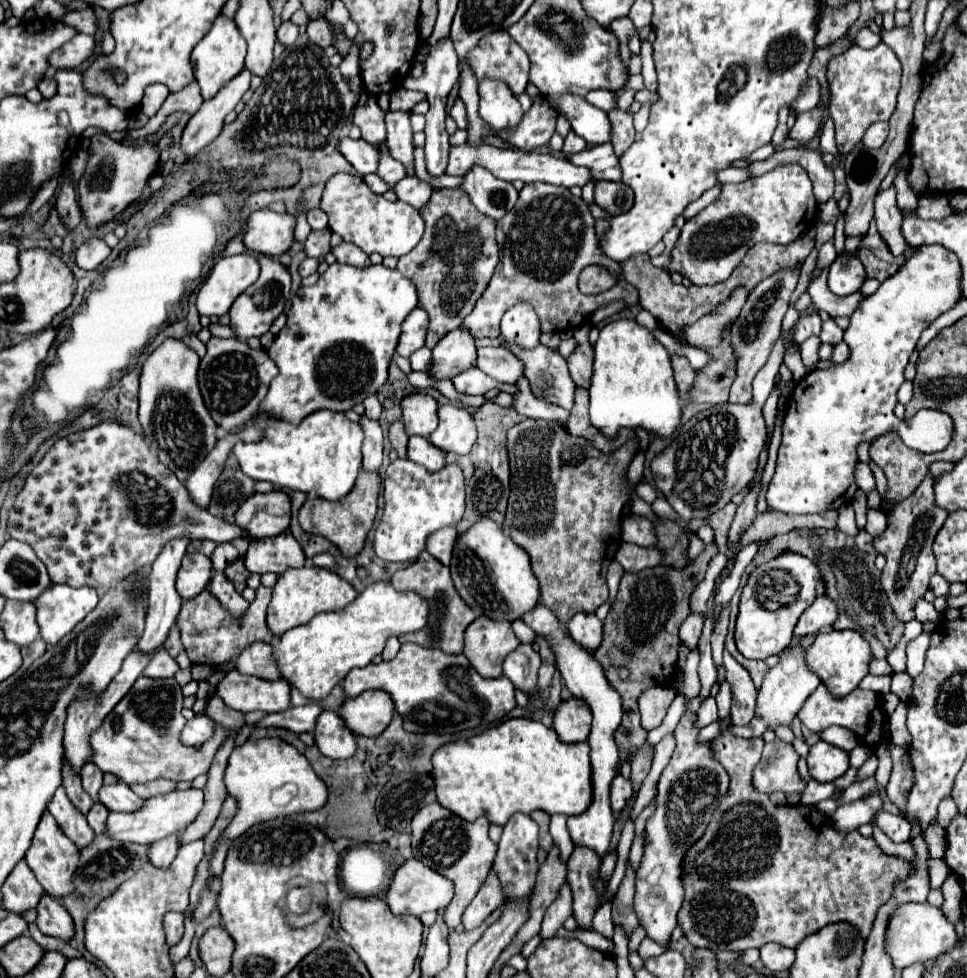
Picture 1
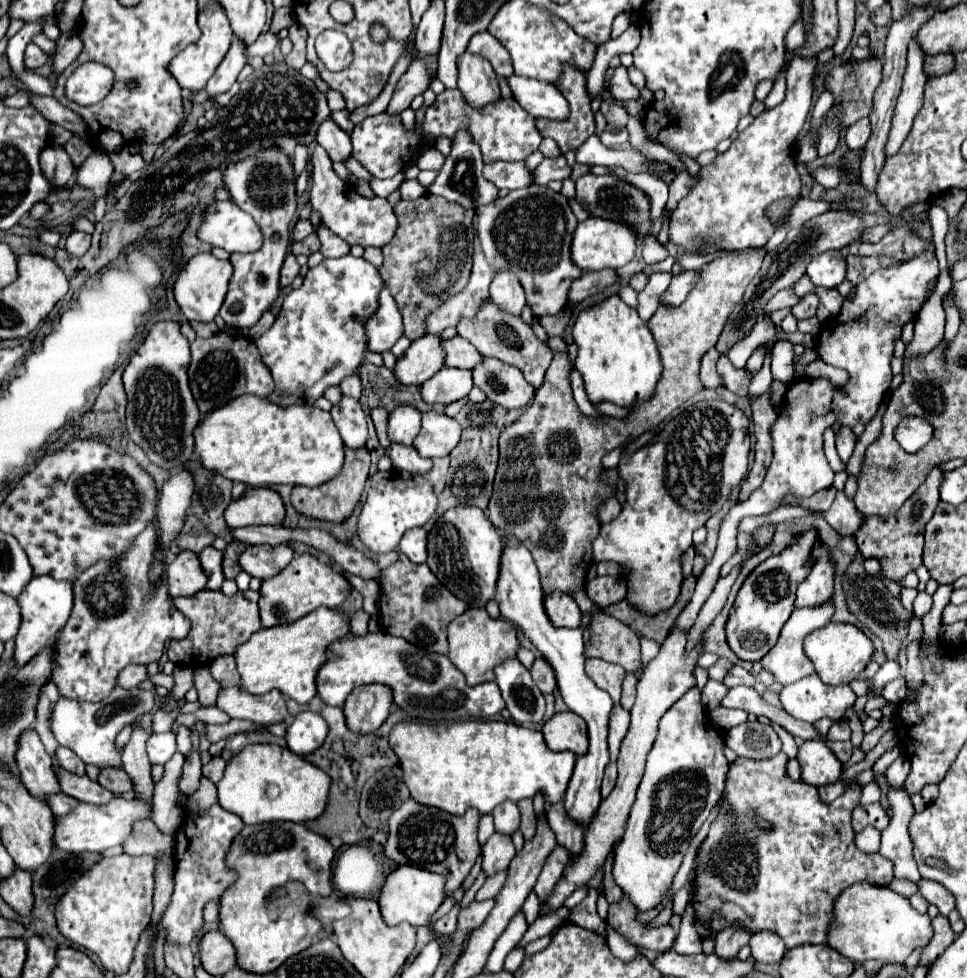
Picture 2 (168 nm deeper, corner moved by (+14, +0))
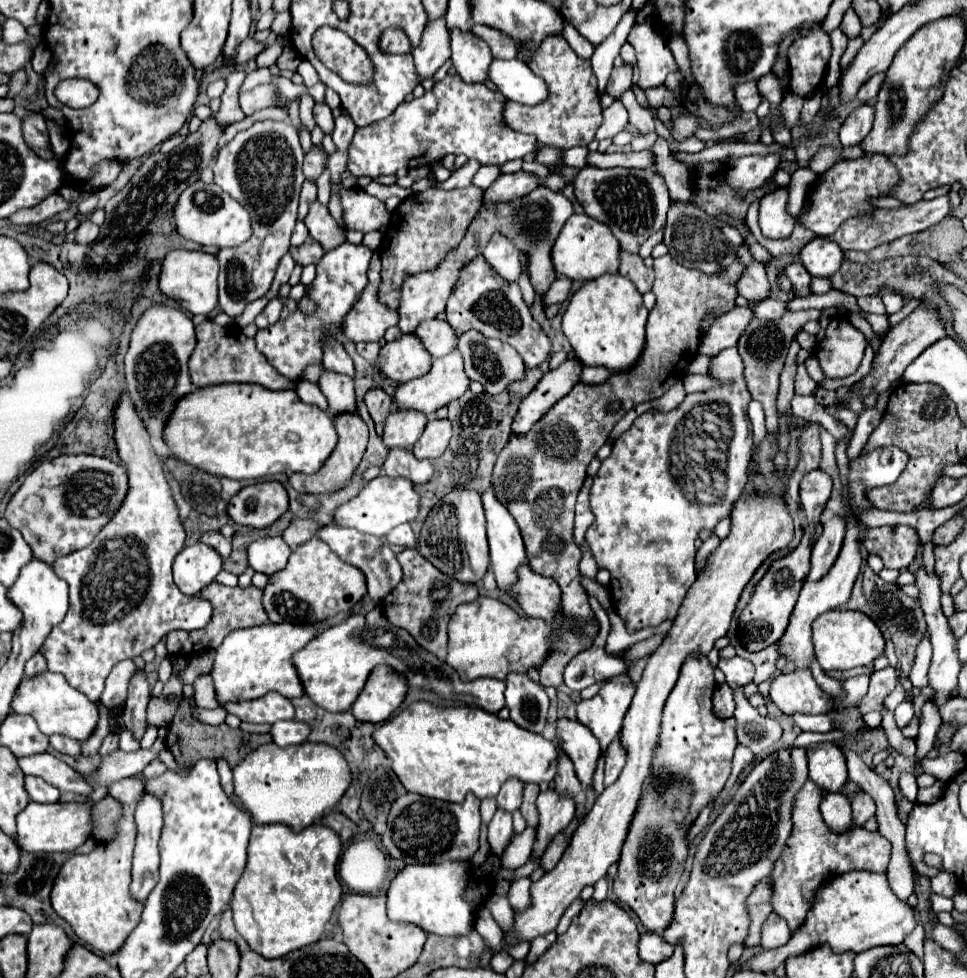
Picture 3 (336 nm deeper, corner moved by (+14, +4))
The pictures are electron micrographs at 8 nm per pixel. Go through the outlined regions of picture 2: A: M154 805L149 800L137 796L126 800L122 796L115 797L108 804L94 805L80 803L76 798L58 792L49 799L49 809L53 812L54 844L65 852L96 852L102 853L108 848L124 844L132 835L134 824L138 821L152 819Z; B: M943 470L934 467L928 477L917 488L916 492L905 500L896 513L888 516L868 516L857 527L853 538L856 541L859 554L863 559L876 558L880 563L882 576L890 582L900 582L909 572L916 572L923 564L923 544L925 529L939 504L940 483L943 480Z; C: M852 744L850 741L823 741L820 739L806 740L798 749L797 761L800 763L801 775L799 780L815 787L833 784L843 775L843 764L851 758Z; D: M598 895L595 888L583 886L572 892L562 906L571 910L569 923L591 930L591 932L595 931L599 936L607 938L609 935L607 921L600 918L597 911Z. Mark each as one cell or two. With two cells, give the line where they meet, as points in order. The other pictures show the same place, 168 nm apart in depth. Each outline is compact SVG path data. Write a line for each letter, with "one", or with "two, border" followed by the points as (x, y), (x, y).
A: two, border (80, 804), (66, 815), (54, 817)
B: one
C: two, border (827, 741), (826, 745), (843, 763)
D: two, border (588, 887), (585, 896), (570, 909)

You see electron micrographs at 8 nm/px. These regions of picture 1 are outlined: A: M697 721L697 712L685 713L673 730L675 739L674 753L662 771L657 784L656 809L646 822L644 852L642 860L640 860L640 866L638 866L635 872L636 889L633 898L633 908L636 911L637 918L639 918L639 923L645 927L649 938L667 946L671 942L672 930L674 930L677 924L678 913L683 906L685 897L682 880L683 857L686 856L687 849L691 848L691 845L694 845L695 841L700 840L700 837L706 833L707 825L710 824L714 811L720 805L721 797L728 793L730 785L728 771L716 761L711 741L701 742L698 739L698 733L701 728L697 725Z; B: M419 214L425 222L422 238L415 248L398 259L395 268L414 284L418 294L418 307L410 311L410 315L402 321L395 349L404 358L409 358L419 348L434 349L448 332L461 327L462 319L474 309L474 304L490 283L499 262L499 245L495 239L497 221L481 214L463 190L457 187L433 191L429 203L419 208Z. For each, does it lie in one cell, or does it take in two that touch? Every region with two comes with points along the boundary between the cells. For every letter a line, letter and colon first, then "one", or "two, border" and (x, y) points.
A: one
B: two, border (418, 307), (425, 312), (427, 318), (425, 346)

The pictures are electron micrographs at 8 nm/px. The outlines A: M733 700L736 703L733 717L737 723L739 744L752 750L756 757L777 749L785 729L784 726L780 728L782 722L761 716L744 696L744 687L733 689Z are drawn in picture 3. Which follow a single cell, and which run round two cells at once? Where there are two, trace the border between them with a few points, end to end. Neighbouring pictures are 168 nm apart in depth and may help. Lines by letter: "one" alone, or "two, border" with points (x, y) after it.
A: one

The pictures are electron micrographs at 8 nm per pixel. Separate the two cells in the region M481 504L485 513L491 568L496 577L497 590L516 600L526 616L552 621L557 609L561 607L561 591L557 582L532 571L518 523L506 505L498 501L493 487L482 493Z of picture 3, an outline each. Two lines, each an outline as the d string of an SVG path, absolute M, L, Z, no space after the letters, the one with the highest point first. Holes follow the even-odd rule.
M493 487L481 495L481 504L485 513L486 531L489 545L491 568L496 577L497 590L504 592L517 580L517 569L521 564L529 563L518 523L508 511L506 505L498 501Z
M529 563L517 569L517 580L504 591L516 600L526 616L552 621L561 607L561 591L557 582L532 571Z

